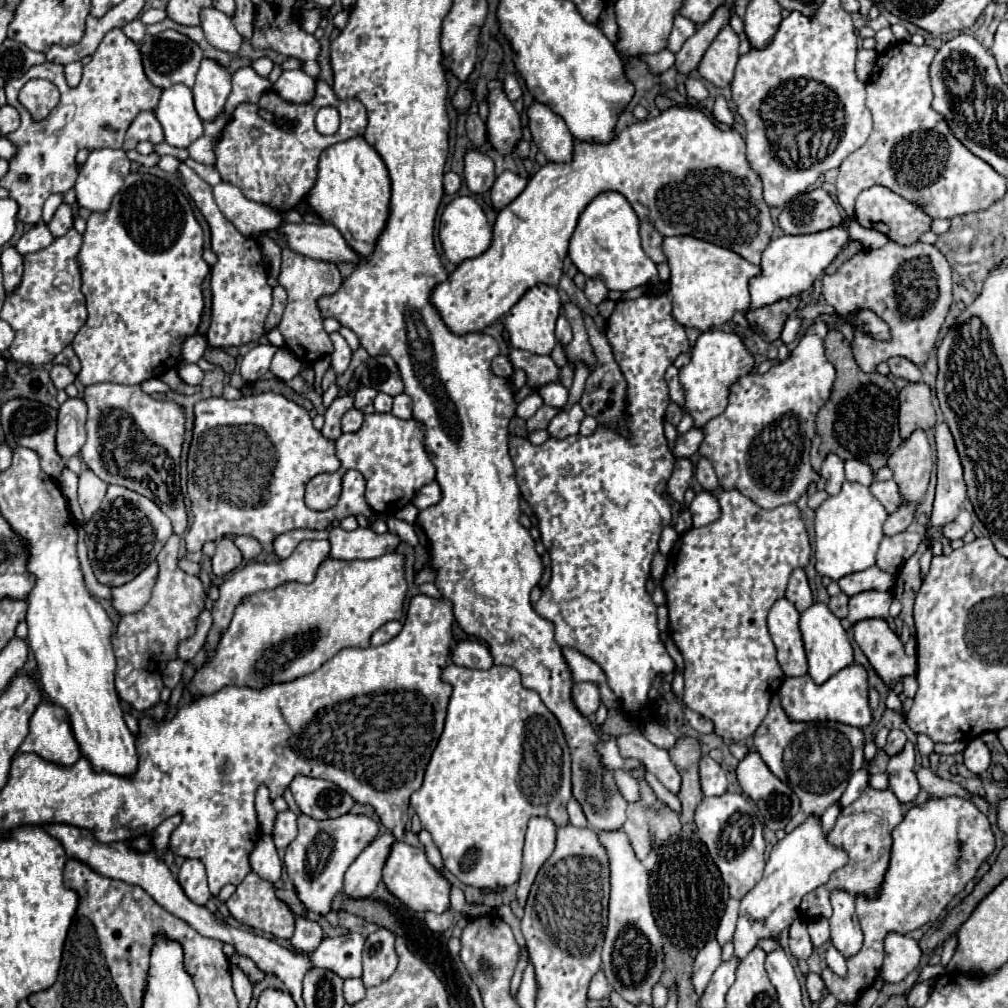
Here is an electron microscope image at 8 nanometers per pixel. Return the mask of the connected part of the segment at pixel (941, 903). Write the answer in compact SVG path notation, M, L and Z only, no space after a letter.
M945 797L945 799L929 799L923 805L913 805L907 813L905 819L895 827L893 831L893 851L891 851L891 863L889 863L889 871L885 875L883 887L881 887L881 895L875 901L869 901L867 897L857 897L857 915L859 915L859 923L865 935L863 947L855 957L847 959L847 979L837 977L831 969L823 971L823 981L827 985L827 989L837 997L837 1001L843 1003L855 1003L861 995L863 989L873 985L873 979L879 975L881 965L883 965L883 939L889 933L899 933L899 935L907 935L913 929L919 929L927 923L937 921L937 917L943 913L943 909L951 903L951 899L975 877L979 865L993 853L995 849L995 837L991 831L991 825L987 821L987 817L971 803L959 797Z

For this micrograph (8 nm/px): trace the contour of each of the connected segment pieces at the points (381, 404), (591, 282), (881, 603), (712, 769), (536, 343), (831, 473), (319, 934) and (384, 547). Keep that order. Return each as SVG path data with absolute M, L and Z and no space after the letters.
M377 393L375 401L373 401L373 407L377 413L389 413L391 411L391 405L393 405L393 397L387 395L387 393Z
M587 279L585 295L587 295L587 299L589 299L593 305L603 303L603 301L607 299L607 293L609 293L609 289L605 287L603 281L599 281L599 279Z
M863 591L859 595L853 595L849 599L849 615L847 619L851 623L857 623L861 619L869 619L869 617L881 617L887 619L893 625L893 619L889 617L889 605L893 601L891 593L881 593L881 591Z
M705 755L701 759L701 763L699 763L699 777L701 777L701 789L703 789L703 795L705 797L723 795L727 791L725 771L709 755Z
M543 283L531 287L521 297L521 301L515 307L511 307L511 311L505 317L504 327L507 327L511 335L511 345L535 355L549 355L555 347L555 321L559 317L559 311L561 311L561 301L555 287Z
M827 455L827 459L821 465L821 477L825 479L825 491L829 495L837 495L845 481L843 461L837 455Z
M297 915L295 917L295 933L291 937L293 949L299 953L307 953L307 951L315 951L315 947L319 947L319 943L323 941L323 929L317 921L311 921L309 917Z
M333 527L329 533L331 557L333 559L375 559L387 551L395 551L401 545L401 537L395 533L375 533L371 527L343 531Z

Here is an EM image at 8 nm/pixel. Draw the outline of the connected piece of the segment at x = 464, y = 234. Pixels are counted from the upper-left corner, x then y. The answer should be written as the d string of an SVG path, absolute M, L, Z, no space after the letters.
M459 195L445 207L445 211L441 215L439 239L441 239L441 245L443 245L443 251L445 251L447 259L453 265L459 265L461 261L477 257L483 251L487 251L487 247L491 245L491 225L485 217L483 207L475 201L475 197Z

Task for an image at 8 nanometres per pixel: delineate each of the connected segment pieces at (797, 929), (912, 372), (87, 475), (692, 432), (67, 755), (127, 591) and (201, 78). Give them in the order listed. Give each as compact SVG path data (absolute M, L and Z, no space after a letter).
M803 917L795 919L789 929L789 949L791 949L793 957L797 957L797 959L809 959L809 955L813 951L813 943L809 939L807 923L803 921Z
M891 357L887 363L889 363L889 369L891 369L891 373L895 377L901 377L901 379L905 379L909 383L919 383L921 381L919 367L915 363L911 363L909 359L905 359L905 357Z
M85 469L79 477L79 505L83 509L83 517L91 519L103 501L103 495L107 491L107 483L101 481L93 471Z
M691 427L685 435L681 435L677 439L673 455L675 457L693 457L697 453L701 441L703 441L703 429L701 427Z
M41 703L31 717L29 735L17 753L35 753L41 759L61 767L75 765L81 759L81 751L71 733L65 709L51 703Z
M151 563L145 571L141 571L131 583L123 587L111 587L111 605L119 615L137 613L145 607L151 597L151 589L157 579L157 563Z
M203 59L193 87L195 109L203 121L213 119L231 93L231 73L215 59Z

